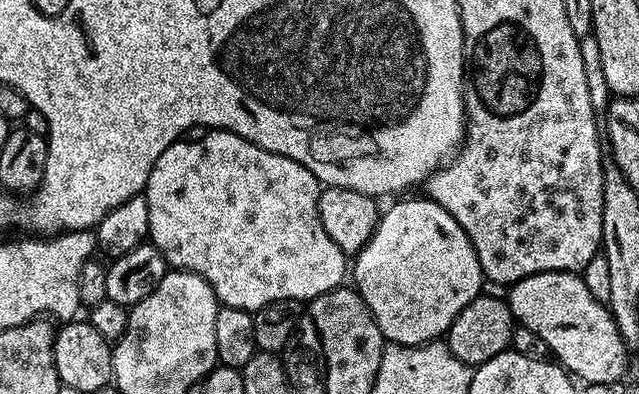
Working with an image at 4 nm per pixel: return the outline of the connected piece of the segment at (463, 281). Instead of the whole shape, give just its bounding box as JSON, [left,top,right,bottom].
[350,197,482,347]

